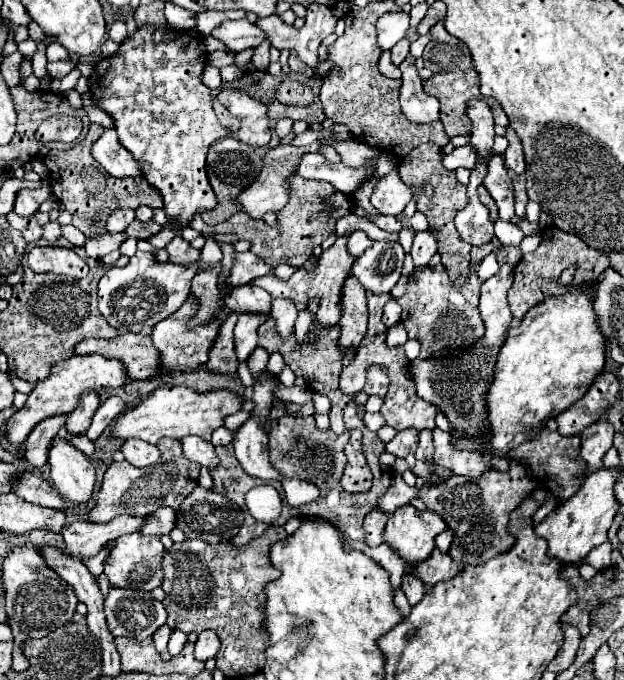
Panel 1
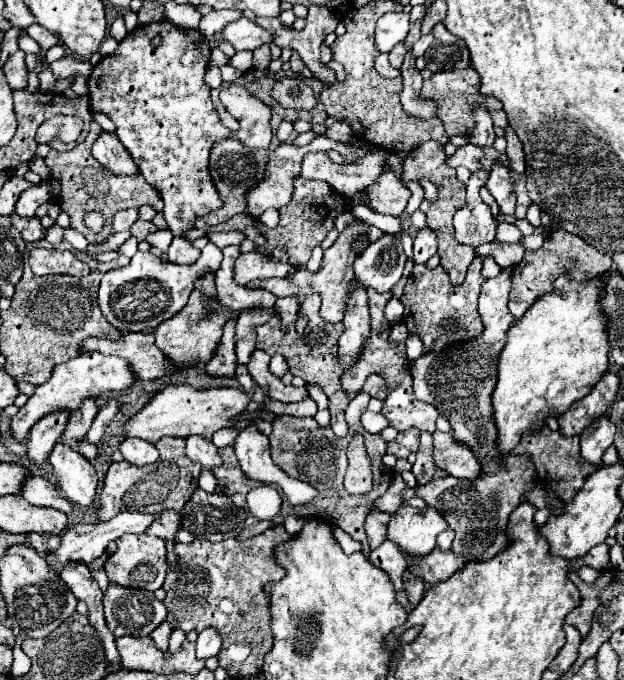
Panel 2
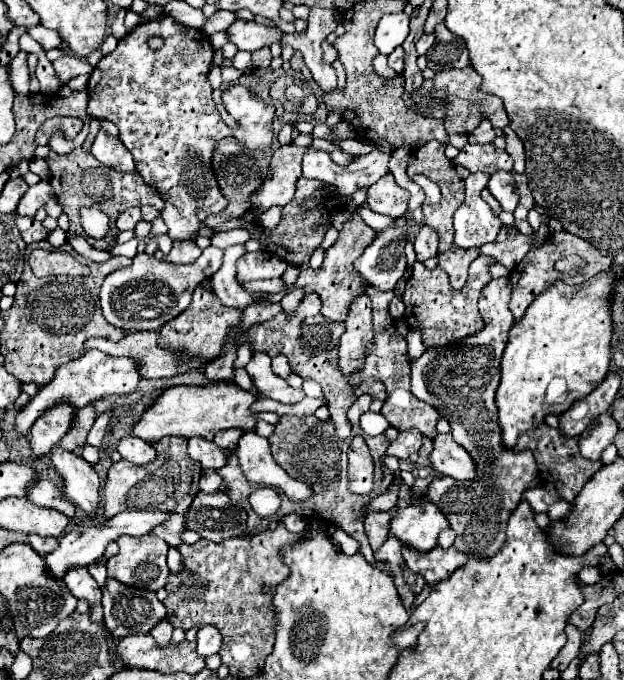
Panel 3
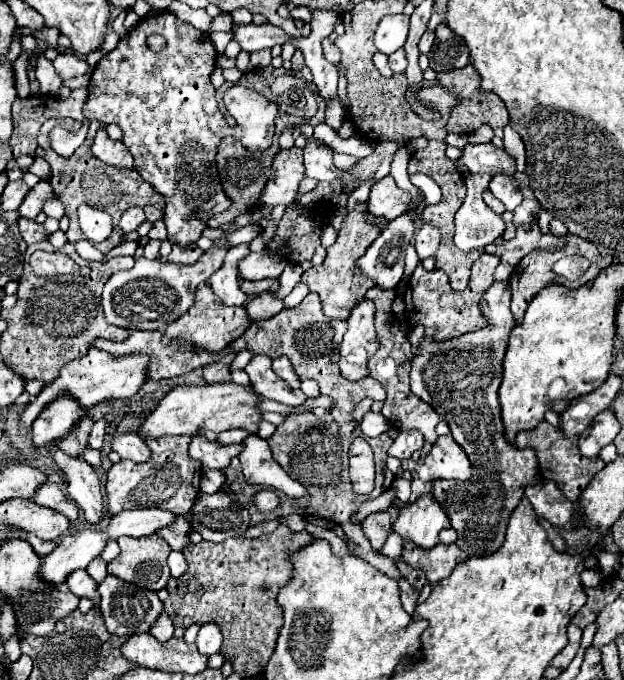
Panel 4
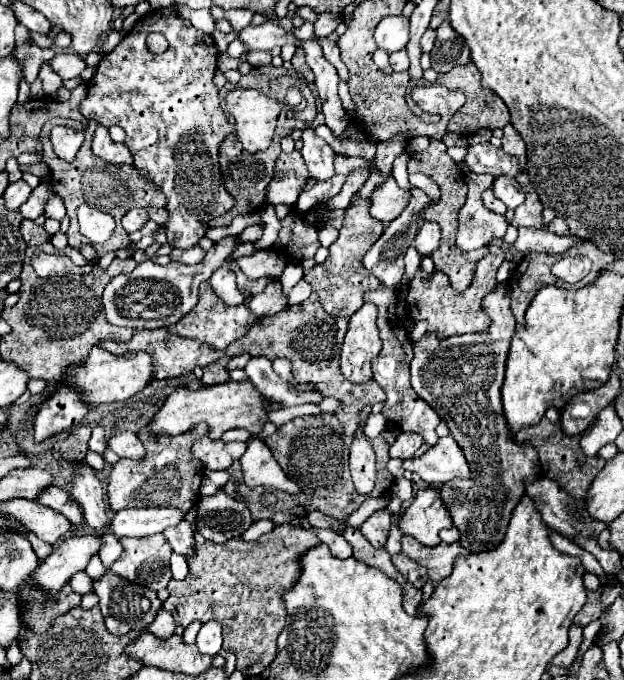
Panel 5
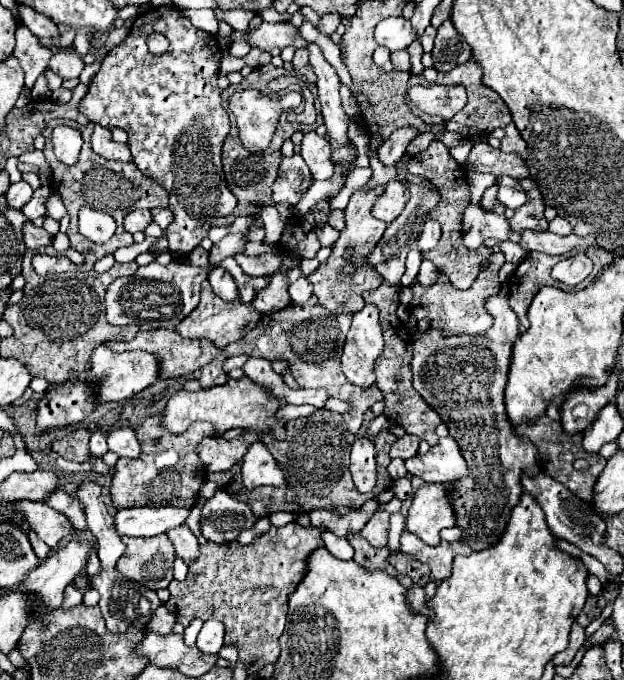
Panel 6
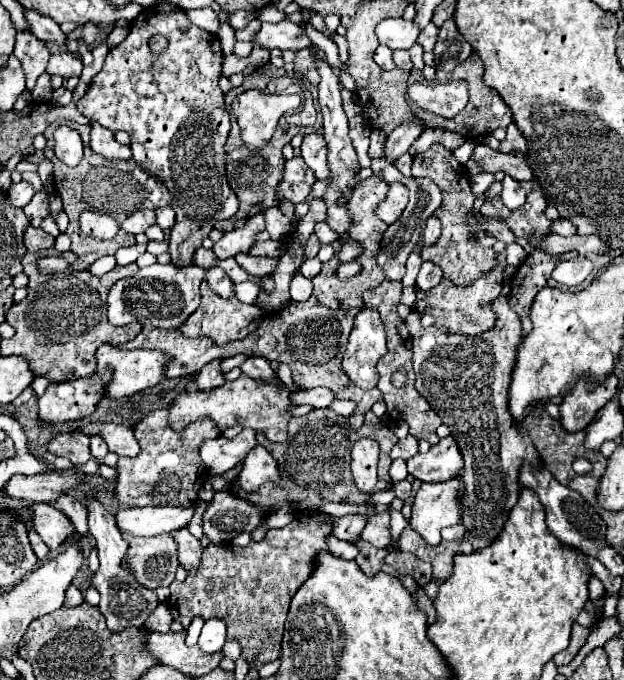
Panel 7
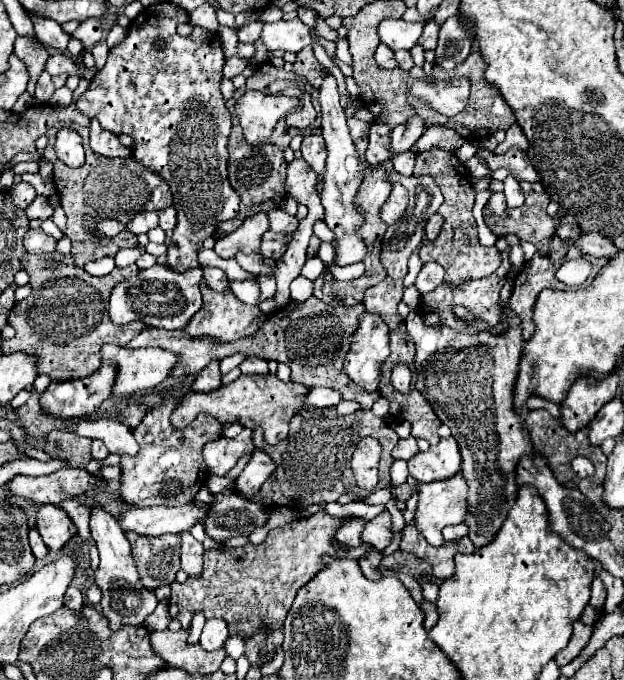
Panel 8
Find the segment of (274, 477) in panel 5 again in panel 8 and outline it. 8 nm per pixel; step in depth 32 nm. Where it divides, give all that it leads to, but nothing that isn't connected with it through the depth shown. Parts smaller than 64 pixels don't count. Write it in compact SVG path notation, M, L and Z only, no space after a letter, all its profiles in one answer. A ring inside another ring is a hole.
M256 448L252 454L250 454L250 460L246 464L246 468L240 472L240 476L236 478L236 490L242 492L246 498L254 496L260 486L276 472L276 464L274 460L262 450L262 448Z

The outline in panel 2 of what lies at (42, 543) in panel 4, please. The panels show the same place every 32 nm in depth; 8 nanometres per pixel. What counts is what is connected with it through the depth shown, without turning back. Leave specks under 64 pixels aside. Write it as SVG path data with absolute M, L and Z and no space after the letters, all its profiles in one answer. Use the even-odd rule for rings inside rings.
M30 534L30 544L40 552L46 554L46 550L56 550L56 546L60 546L60 536L54 534Z

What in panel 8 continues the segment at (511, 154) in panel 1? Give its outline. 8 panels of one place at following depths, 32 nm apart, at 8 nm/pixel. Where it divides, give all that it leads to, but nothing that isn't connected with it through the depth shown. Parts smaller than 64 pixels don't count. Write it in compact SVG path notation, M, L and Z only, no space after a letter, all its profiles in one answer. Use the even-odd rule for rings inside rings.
M517 123L512 124L509 129L506 131L505 140L500 143L496 149L493 150L495 154L503 154L509 148L516 146L516 148L520 148L520 150L524 150L527 152L529 149L529 142L526 136L524 136L524 132L520 130L520 127L517 126Z

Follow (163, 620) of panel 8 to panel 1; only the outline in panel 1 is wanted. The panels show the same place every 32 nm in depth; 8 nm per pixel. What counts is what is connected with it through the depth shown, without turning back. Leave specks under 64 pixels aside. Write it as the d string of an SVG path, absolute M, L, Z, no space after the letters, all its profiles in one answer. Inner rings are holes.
M164 624L160 630L156 630L156 634L152 636L152 640L154 640L154 646L156 646L158 652L166 652L166 644L168 644L170 634L172 634L172 630L170 630L168 624Z

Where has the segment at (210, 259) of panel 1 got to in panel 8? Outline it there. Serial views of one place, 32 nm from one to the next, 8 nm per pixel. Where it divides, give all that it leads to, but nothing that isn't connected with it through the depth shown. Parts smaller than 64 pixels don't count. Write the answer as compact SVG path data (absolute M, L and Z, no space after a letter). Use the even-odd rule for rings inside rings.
M258 212L244 220L244 224L236 230L226 234L222 240L216 240L214 250L218 256L232 258L236 252L258 252L260 236L268 230L268 216L264 212ZM154 264L146 270L140 270L134 278L120 282L110 294L110 320L114 324L128 324L134 320L144 322L146 328L164 328L178 330L188 324L188 320L200 310L200 280L202 268L178 272L170 266Z

